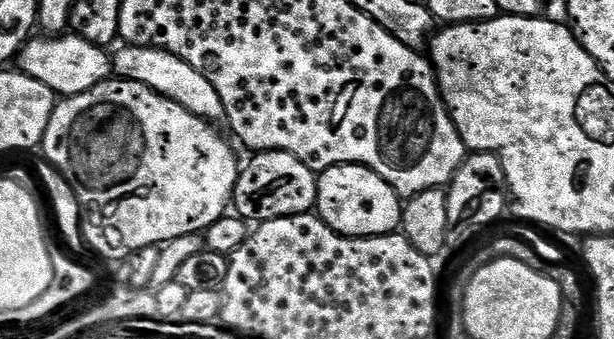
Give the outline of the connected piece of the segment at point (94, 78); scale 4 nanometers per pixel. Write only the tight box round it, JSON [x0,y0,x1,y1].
[18,35,113,98]

